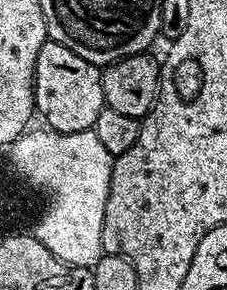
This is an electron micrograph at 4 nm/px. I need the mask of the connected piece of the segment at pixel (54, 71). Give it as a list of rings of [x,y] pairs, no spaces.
[[[47,41],[39,49],[33,78],[33,101],[38,116],[45,118],[44,126],[60,135],[88,131],[95,125],[95,117],[105,105],[103,85],[101,84],[102,68],[95,63],[83,61],[79,53],[71,53],[67,45]]]

